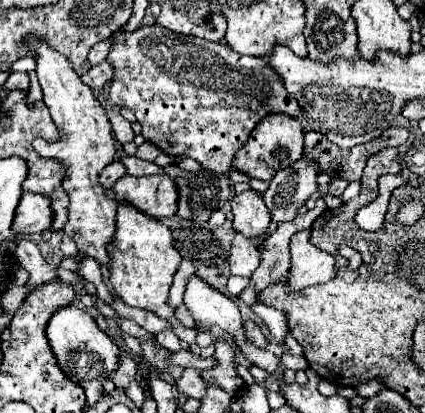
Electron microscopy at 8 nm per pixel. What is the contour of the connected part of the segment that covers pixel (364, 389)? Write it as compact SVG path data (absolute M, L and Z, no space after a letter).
M377 379L377 381L365 381L365 383L361 383L357 387L357 393L363 395L363 397L373 397L379 389L385 389L385 385L381 385L381 379Z

